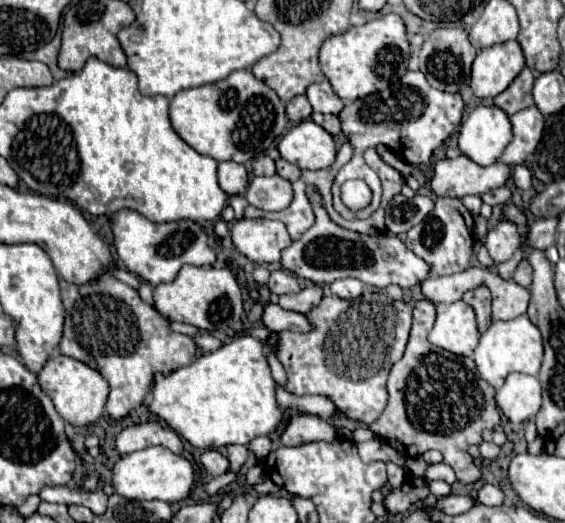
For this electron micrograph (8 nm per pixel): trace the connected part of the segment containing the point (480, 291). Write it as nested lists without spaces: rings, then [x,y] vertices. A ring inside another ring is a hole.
[[[477,286],[463,294],[463,300],[473,306],[477,314],[477,326],[481,332],[485,332],[491,324],[491,294],[487,286]]]

